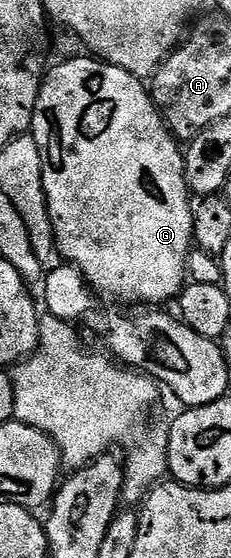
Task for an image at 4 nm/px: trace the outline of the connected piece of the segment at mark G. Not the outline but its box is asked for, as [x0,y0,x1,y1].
[30,57,196,305]

